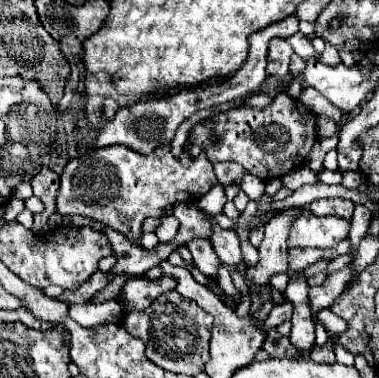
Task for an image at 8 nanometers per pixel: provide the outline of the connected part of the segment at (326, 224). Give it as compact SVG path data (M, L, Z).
M308 208L292 222L288 248L330 248L344 240L350 232L350 220L340 216L314 216Z

